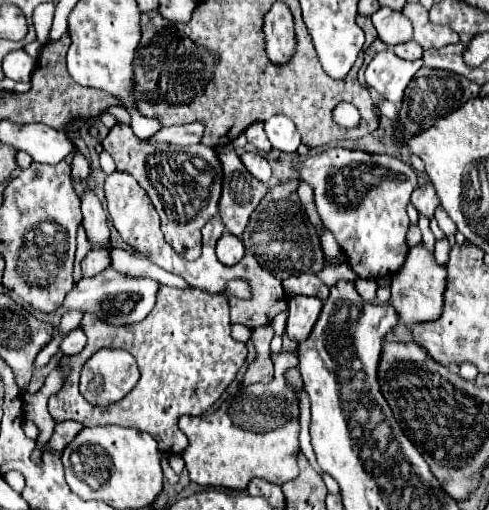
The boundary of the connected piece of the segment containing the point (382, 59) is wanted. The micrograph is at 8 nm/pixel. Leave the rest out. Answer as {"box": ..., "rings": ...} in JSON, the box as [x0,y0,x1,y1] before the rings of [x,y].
{"box":[365,49,423,105],"rings":[[[391,49],[377,53],[373,61],[367,65],[365,77],[367,83],[377,89],[387,101],[399,105],[403,101],[405,87],[413,79],[413,75],[423,67],[423,61],[405,61],[393,55]]]}

